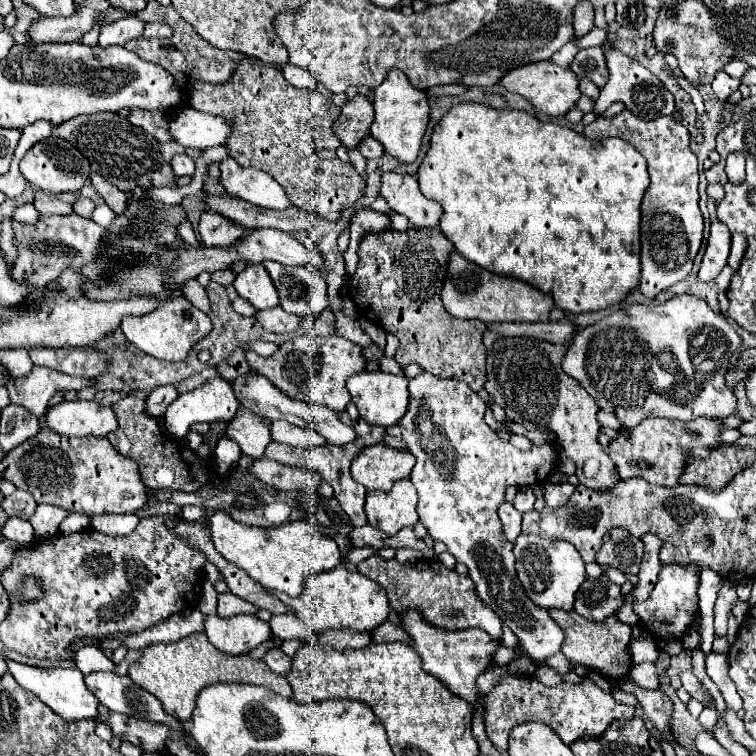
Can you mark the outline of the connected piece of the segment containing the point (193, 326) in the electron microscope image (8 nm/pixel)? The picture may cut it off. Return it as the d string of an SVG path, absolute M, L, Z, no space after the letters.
M175 297L173 301L169 301L169 303L161 305L159 309L151 311L149 315L141 315L141 317L127 315L121 323L121 331L125 333L129 343L133 343L137 349L141 349L143 353L147 353L155 359L183 361L187 357L187 353L191 351L191 347L199 339L209 335L211 319L209 319L207 313L193 307L185 297Z

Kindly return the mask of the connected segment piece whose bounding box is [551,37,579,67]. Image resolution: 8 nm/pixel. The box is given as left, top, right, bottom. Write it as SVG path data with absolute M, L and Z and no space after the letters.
M573 37L573 41L569 41L561 51L557 51L557 55L555 55L551 61L555 61L555 63L561 65L561 67L569 67L569 65L571 65L571 59L577 55L577 51L579 51L579 47L577 47L577 37Z

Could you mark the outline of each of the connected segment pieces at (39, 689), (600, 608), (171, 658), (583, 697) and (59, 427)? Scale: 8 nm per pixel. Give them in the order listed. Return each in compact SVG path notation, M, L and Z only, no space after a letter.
M5 657L7 673L13 675L13 679L27 691L35 693L45 705L49 705L57 715L61 715L65 721L79 721L79 719L97 719L99 711L99 699L85 687L83 673L75 667L63 669L63 667L53 667L53 669L39 669L39 667L29 667L15 663Z
M601 575L599 579L587 579L575 595L575 611L593 621L607 619L623 605L621 589L609 577Z
M193 633L177 643L157 643L145 647L139 661L129 665L129 677L133 683L155 695L163 703L163 709L183 723L191 719L191 711L195 707L199 691L211 683L251 683L263 685L287 699L293 695L287 679L269 671L263 661L255 661L249 655L221 653L207 641L205 633Z
M507 675L491 693L485 695L485 705L487 737L495 747L501 749L507 749L509 731L519 723L545 723L559 735L565 745L571 745L579 737L601 735L615 719L633 719L635 711L635 707L615 701L611 693L605 693L589 677L583 677L581 683L565 689L563 685L545 687L533 675Z
M63 401L47 411L47 423L53 431L69 437L107 437L117 429L117 415L111 407L93 401Z

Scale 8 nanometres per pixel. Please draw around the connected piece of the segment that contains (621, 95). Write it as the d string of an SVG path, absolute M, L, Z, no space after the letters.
M605 47L603 53L607 59L607 71L609 71L609 83L605 85L605 89L601 89L601 95L599 95L603 107L609 107L611 103L621 101L627 105L629 111L633 111L641 119L659 119L673 113L675 109L673 95L663 87L663 83L649 69L645 69L637 59L627 57L617 47Z

